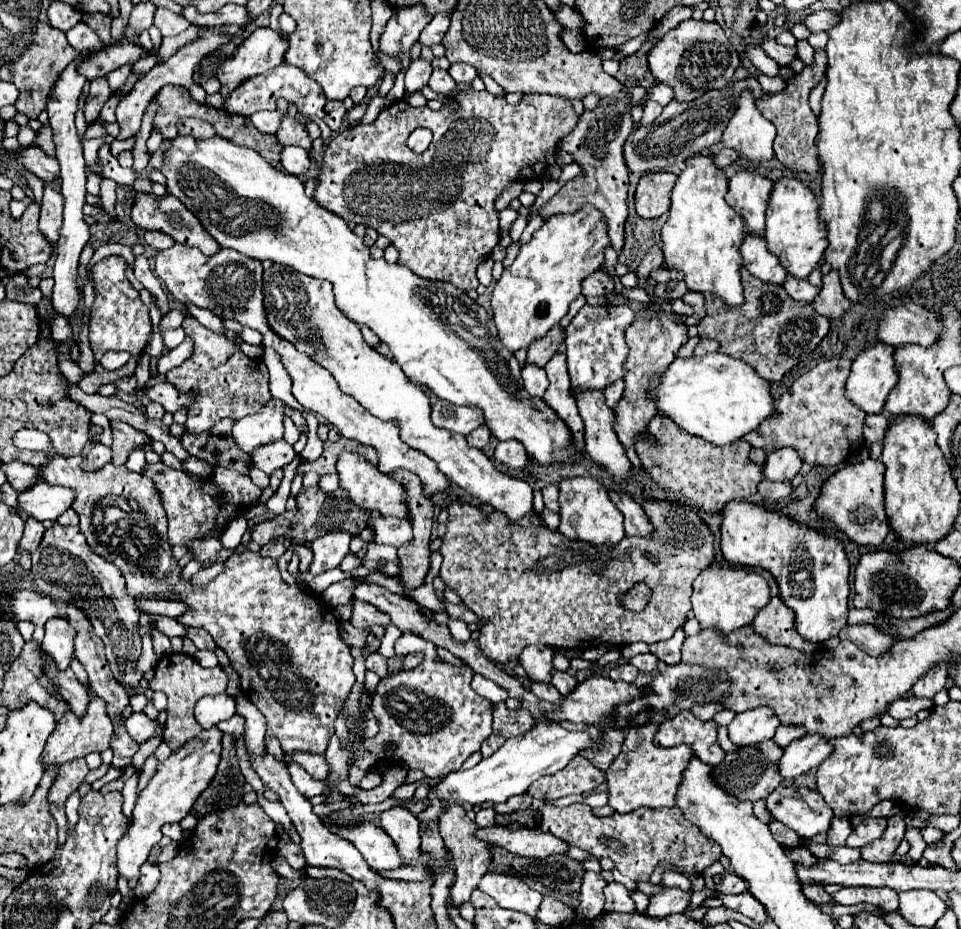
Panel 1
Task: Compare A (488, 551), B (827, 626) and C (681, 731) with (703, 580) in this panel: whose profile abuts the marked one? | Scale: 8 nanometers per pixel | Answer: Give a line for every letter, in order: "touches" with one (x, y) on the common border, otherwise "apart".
A: touches (692, 587)
B: touches (741, 566)
C: apart

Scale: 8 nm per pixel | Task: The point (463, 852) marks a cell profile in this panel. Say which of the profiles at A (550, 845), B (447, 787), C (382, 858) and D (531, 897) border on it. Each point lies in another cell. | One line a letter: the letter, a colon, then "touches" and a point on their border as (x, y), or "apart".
A: touches (482, 839)
B: touches (443, 813)
C: apart
D: touches (481, 877)

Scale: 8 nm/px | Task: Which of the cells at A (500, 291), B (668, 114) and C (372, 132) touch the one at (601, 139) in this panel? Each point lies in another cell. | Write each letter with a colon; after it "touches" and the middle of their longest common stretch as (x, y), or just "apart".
A: touches (581, 208)
B: touches (623, 153)
C: touches (568, 134)

